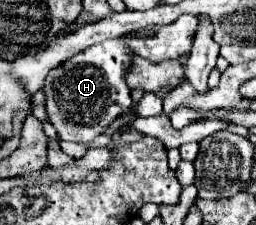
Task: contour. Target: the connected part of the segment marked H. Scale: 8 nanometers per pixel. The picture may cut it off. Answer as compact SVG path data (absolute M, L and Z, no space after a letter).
M117 37L77 53L47 75L43 87L47 95L47 115L63 141L91 143L97 135L105 133L117 117L133 109L131 93L125 83L131 59L133 53L125 45L125 37Z

